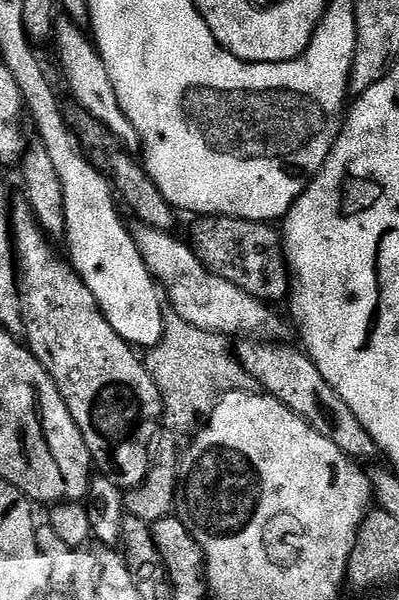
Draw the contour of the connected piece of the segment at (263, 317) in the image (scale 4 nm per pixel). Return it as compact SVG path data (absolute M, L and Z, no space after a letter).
M144 225L134 228L135 244L151 271L155 282L165 289L165 299L170 310L177 312L189 325L197 325L197 329L205 329L209 333L217 333L224 337L258 337L268 341L283 341L288 337L288 320L278 315L262 299L245 293L233 281L225 281L225 277L217 277L195 255L190 242L178 239L178 234L162 231Z

